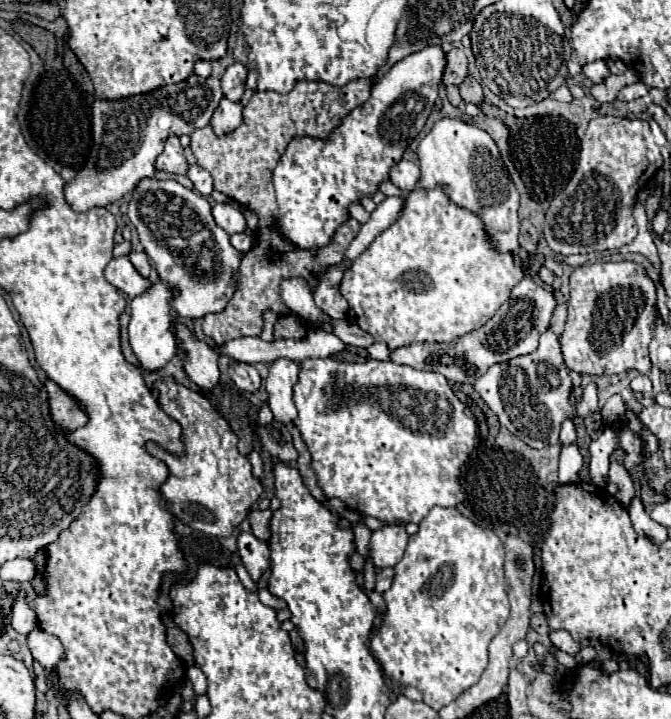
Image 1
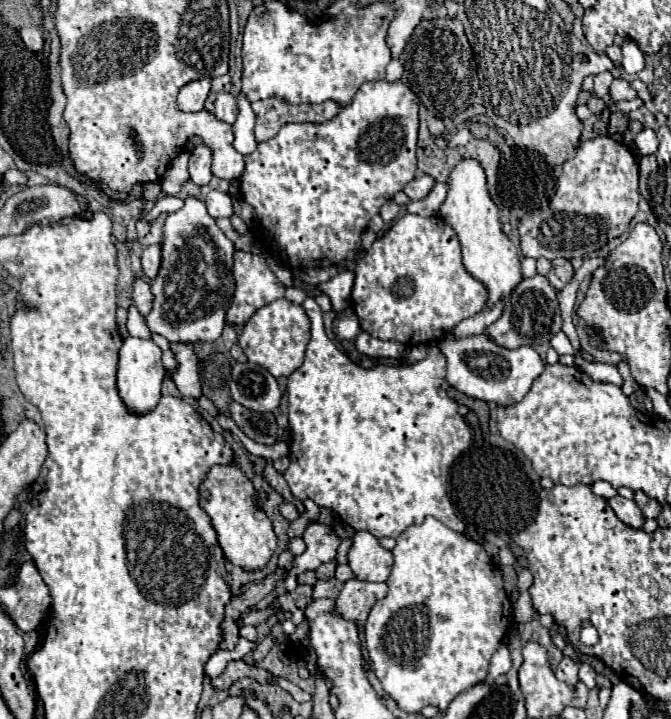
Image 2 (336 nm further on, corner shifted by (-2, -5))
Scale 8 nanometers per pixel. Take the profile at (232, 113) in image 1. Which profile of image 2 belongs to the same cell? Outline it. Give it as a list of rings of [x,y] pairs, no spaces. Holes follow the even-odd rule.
[[[204,146],[194,148],[194,152],[190,156],[190,168],[188,168],[190,170],[190,182],[194,182],[198,186],[208,184],[212,178],[210,164],[212,164],[210,148],[204,148]]]

